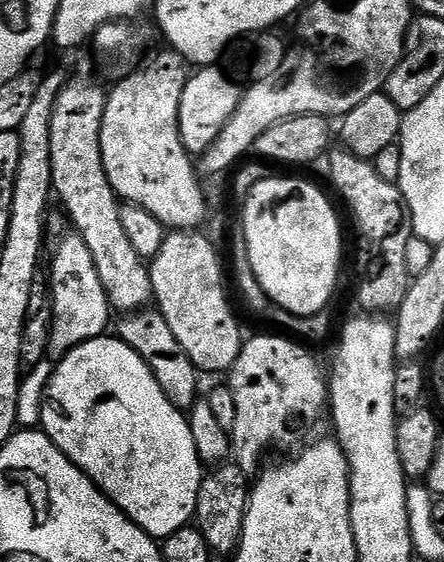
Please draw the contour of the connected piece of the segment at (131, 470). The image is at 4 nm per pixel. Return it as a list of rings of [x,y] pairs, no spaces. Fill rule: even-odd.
[[[99,337],[90,339],[87,343],[82,343],[74,347],[65,355],[57,360],[58,368],[54,371],[54,376],[50,379],[46,391],[50,394],[50,400],[42,407],[41,430],[46,432],[46,436],[56,444],[60,450],[72,460],[77,467],[92,480],[106,496],[121,509],[136,526],[144,529],[153,537],[155,541],[167,539],[172,533],[176,533],[181,527],[187,526],[193,520],[196,501],[200,493],[200,485],[204,478],[204,464],[202,459],[196,453],[196,441],[192,441],[192,429],[190,428],[189,418],[179,408],[164,397],[160,385],[156,385],[156,377],[148,369],[148,365],[140,356],[134,352],[128,344],[122,342],[117,337]]]

